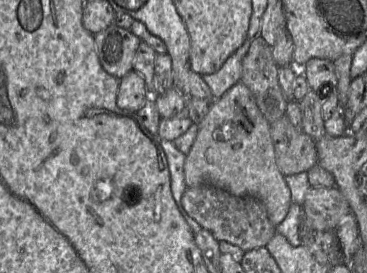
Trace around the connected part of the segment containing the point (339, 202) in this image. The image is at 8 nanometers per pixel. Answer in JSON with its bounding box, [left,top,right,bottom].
[302,187,351,231]

